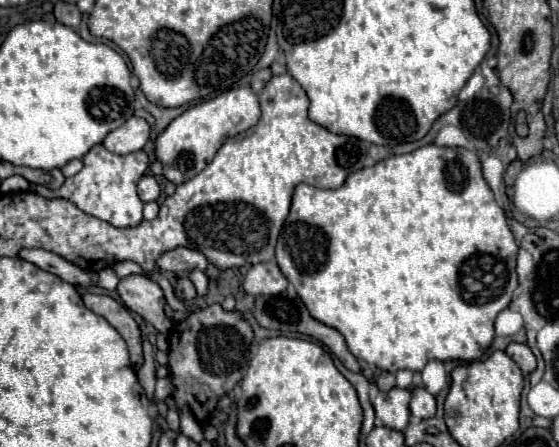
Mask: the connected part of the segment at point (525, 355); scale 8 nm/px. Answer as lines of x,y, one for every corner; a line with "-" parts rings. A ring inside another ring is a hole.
511,342
505,352
517,362
517,366
521,368
523,374
531,374
531,372
537,368
537,360
535,360
535,356
533,356
533,352
529,350
527,344

